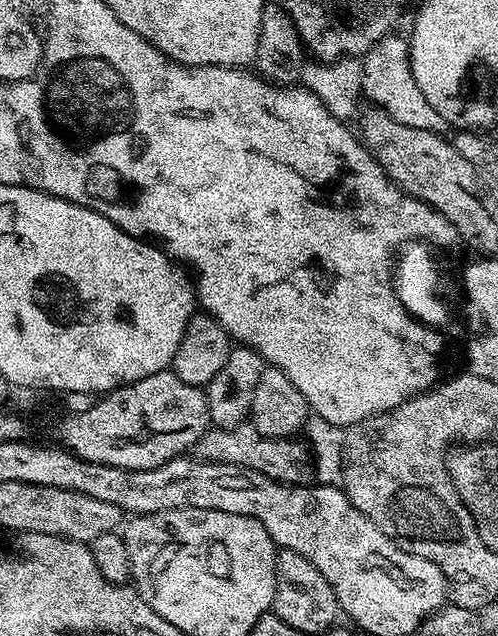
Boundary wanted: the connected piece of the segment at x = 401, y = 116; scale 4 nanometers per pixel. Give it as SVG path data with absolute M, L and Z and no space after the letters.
M388 37L377 41L366 53L363 54L363 95L374 106L382 111L387 111L393 121L401 121L401 125L413 125L413 129L429 129L440 133L448 130L448 123L429 101L421 94L417 81L413 81L411 68L411 49L406 38L395 39Z

